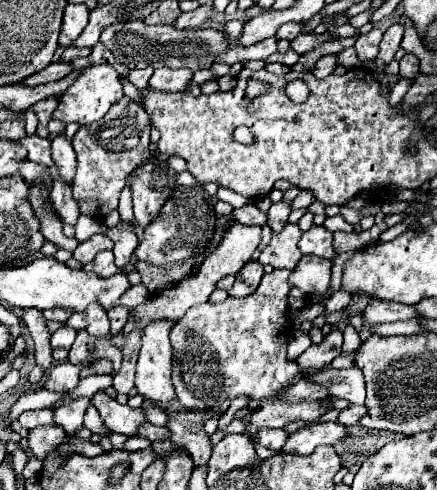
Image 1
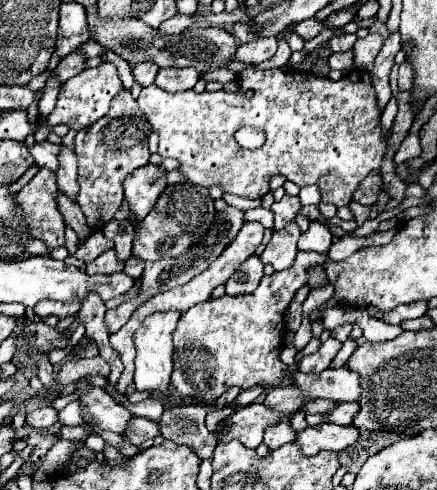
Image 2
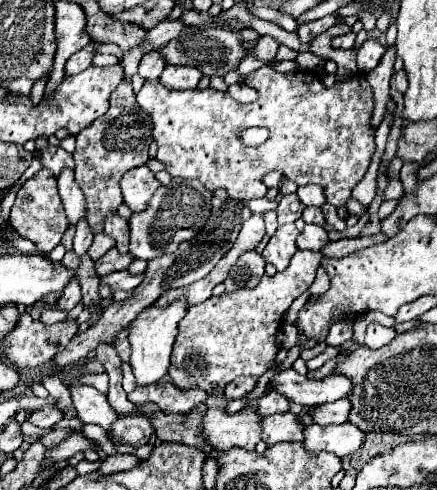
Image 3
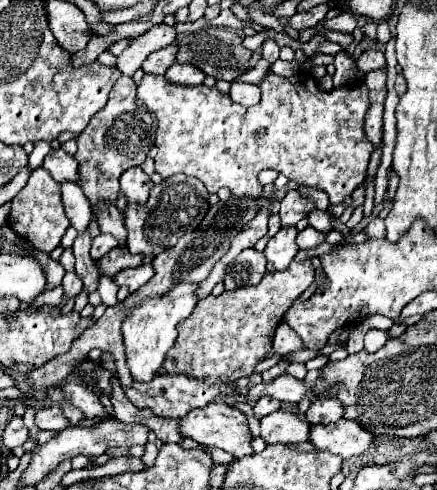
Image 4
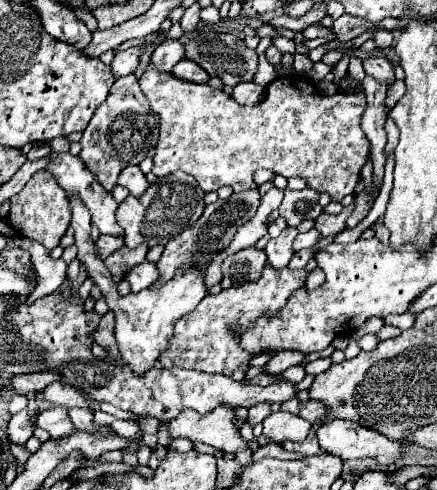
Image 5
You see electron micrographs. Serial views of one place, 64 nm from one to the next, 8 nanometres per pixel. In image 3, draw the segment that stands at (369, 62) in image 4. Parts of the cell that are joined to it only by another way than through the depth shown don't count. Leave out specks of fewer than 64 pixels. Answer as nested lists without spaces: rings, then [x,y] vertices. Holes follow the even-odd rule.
[[[366,40],[356,52],[358,52],[356,54],[358,70],[360,72],[370,72],[380,62],[380,58],[384,54],[384,46],[378,40]]]

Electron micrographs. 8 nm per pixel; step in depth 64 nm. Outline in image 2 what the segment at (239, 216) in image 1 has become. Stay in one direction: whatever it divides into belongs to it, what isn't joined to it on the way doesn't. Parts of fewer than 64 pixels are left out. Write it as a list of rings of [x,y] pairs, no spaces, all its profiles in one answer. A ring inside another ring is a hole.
[[[252,208],[252,210],[244,210],[244,222],[260,222],[264,228],[272,228],[272,212],[266,208]]]

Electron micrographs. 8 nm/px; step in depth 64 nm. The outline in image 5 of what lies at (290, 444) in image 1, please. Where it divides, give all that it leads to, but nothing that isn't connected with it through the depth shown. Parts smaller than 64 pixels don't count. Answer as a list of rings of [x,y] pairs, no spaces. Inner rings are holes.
[[[332,420],[316,430],[318,444],[324,452],[348,458],[380,458],[382,464],[396,460],[402,454],[400,442],[390,440],[376,430],[368,430],[350,420]]]

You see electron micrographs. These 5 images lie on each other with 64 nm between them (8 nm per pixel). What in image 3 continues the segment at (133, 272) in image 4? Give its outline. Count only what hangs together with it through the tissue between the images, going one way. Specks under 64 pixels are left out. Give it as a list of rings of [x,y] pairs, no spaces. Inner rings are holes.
[[[122,270],[122,272],[112,272],[108,276],[102,276],[100,278],[100,286],[108,284],[112,288],[112,292],[118,292],[118,290],[134,290],[142,282],[142,278],[144,278],[144,274],[132,276],[126,270]]]

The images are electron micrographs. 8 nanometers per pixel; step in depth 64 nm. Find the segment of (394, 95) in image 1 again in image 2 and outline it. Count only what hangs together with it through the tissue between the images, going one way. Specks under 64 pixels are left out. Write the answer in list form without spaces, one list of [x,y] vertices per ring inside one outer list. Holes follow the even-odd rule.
[[[395,96],[390,99],[382,113],[381,124],[384,130],[390,130],[398,111],[398,104]]]

